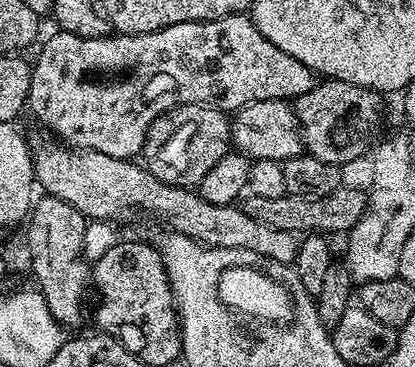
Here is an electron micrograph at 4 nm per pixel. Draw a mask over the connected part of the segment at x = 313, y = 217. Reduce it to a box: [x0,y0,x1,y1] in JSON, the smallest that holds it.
[241,184,368,234]

